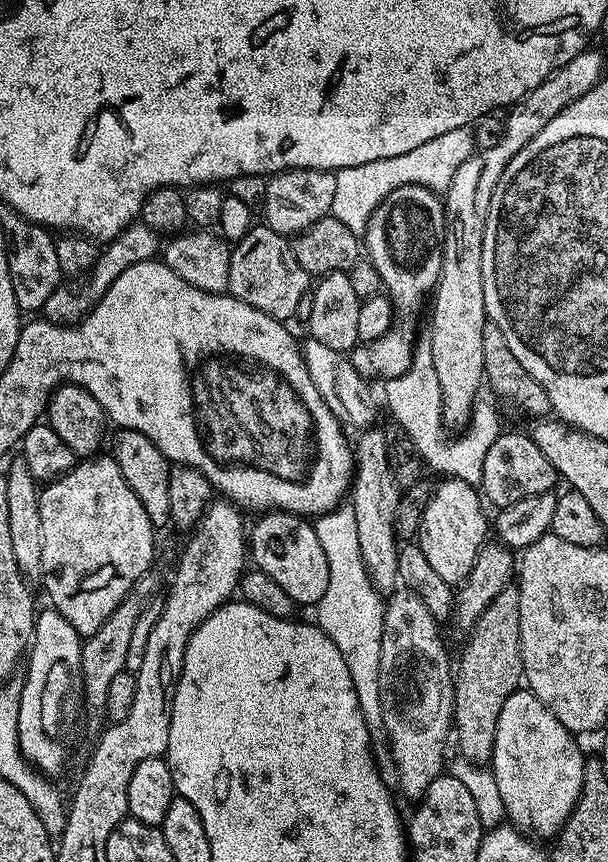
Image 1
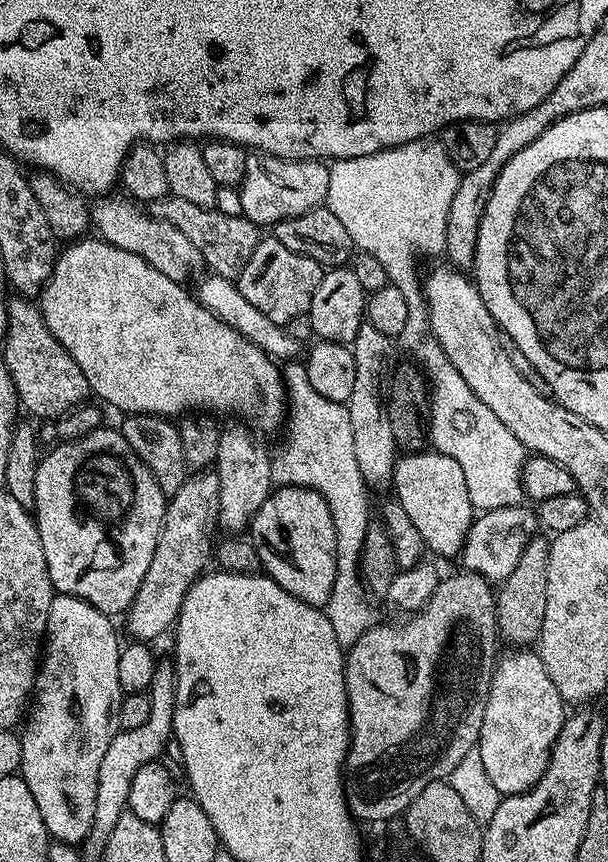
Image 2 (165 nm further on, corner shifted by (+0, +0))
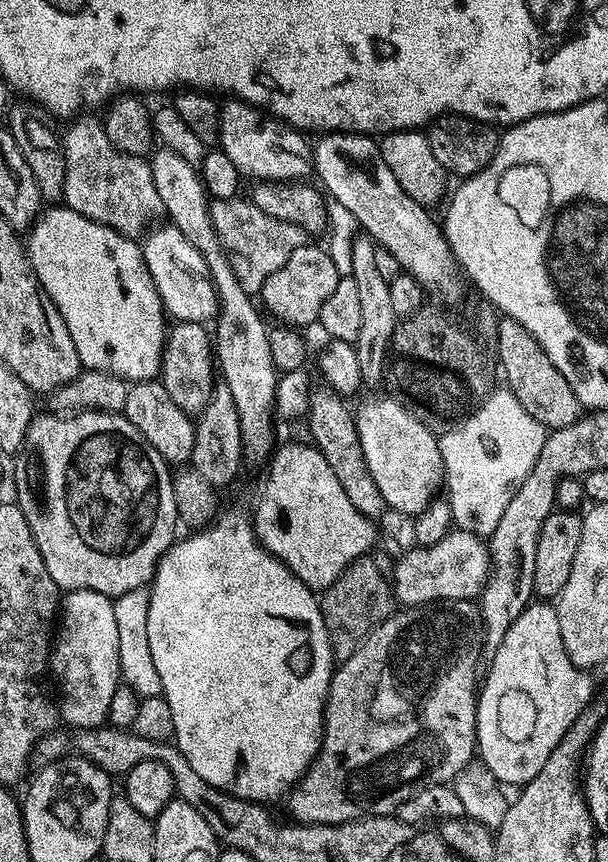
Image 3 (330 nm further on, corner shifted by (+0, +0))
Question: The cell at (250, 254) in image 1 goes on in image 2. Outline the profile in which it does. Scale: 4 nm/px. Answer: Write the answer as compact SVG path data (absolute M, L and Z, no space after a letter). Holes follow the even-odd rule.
M268 234L256 243L254 254L250 254L246 266L242 266L242 274L236 277L234 283L250 306L262 310L270 322L286 326L292 318L310 310L314 290L318 290L318 282L322 282L324 274L325 269L314 262L314 258L294 254L294 250L282 246L282 242Z

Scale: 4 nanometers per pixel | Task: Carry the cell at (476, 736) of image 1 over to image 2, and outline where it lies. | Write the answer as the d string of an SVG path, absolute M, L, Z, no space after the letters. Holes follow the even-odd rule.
M537 534L522 550L518 566L499 585L496 592L496 630L501 641L509 640L512 646L532 646L539 641L542 618L546 610L546 570L548 569L547 535Z

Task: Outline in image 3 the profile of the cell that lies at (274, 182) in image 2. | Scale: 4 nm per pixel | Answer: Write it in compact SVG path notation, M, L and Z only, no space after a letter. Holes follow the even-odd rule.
M228 98L219 105L220 112L220 138L218 141L219 151L225 152L230 157L230 162L234 162L234 166L238 166L241 177L247 178L249 176L249 181L252 182L300 182L305 178L311 177L313 175L314 169L312 166L312 149L310 147L309 141L307 140L305 133L292 128L290 125L285 124L282 120L277 120L275 118L269 118L261 109L256 108L253 104L247 104L245 100L237 100L235 98Z

